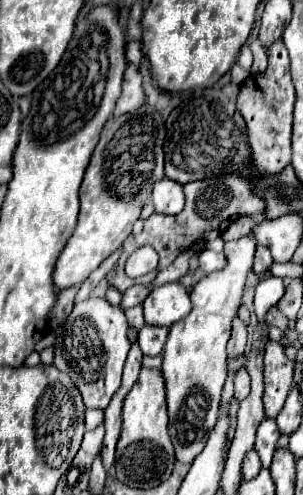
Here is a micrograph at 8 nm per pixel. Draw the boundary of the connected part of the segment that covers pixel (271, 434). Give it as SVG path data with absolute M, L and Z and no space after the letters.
M265 419L259 429L257 429L257 441L255 441L255 451L259 453L261 457L261 463L265 469L269 469L271 465L271 459L273 459L273 453L277 451L277 441L279 441L281 433L279 433L279 427L273 419Z

